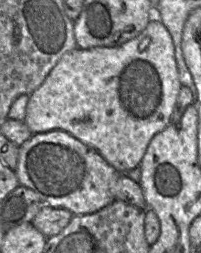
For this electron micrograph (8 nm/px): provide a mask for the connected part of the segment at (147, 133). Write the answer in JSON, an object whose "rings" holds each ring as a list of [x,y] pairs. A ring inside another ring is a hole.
{"rings":[[[149,21],[135,38],[114,47],[75,49],[65,53],[43,83],[29,95],[24,123],[32,134],[63,130],[98,151],[119,173],[140,167],[148,144],[171,121],[182,84],[172,37],[160,21]]]}

